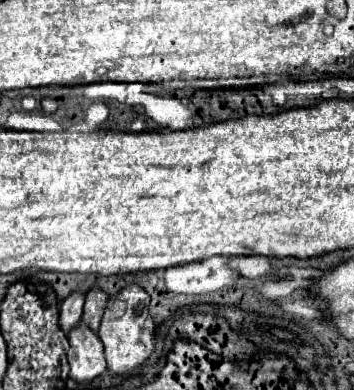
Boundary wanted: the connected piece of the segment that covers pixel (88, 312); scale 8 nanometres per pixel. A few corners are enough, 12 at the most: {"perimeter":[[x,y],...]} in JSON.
{"perimeter":[[101,288],[85,296],[83,322],[97,332],[109,296]]}

